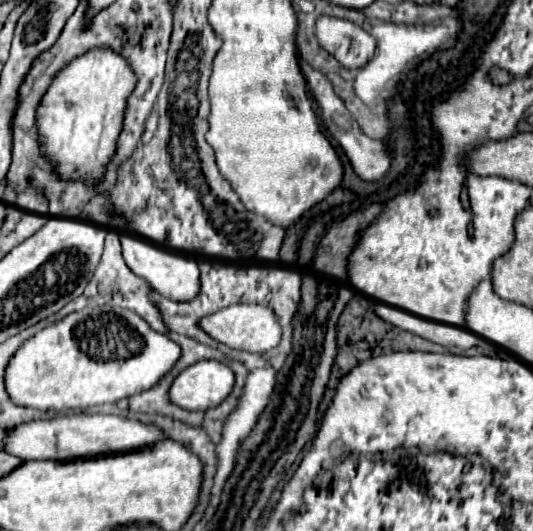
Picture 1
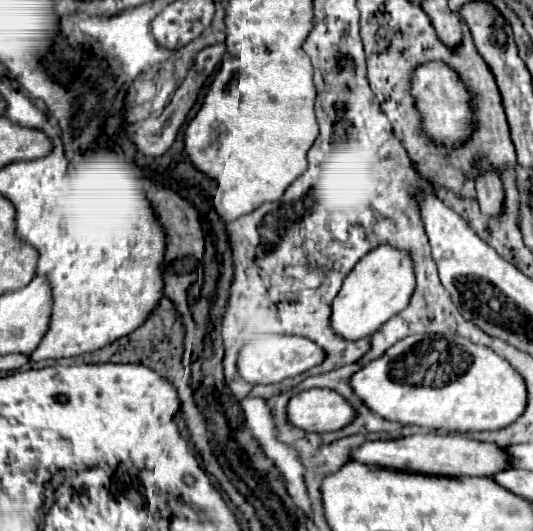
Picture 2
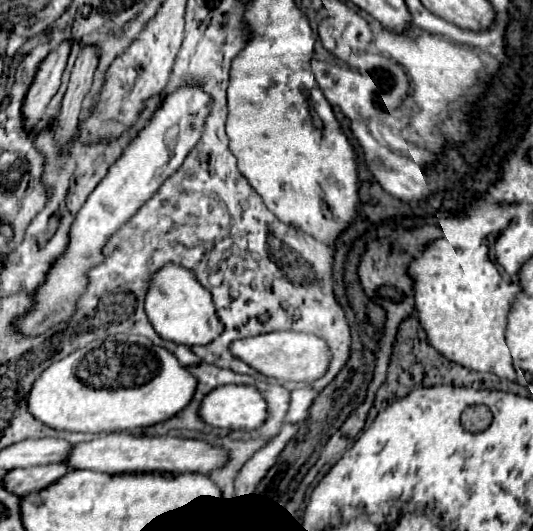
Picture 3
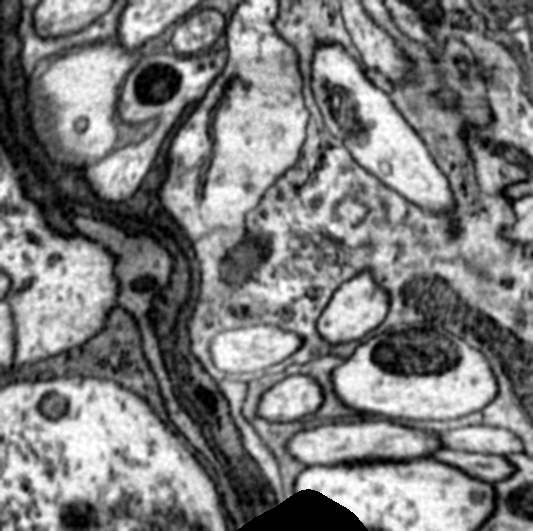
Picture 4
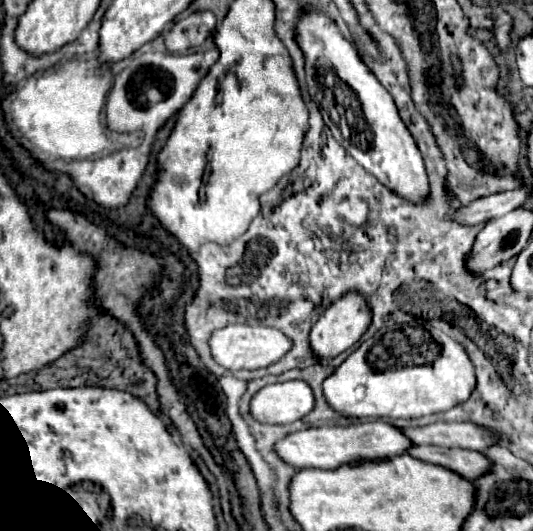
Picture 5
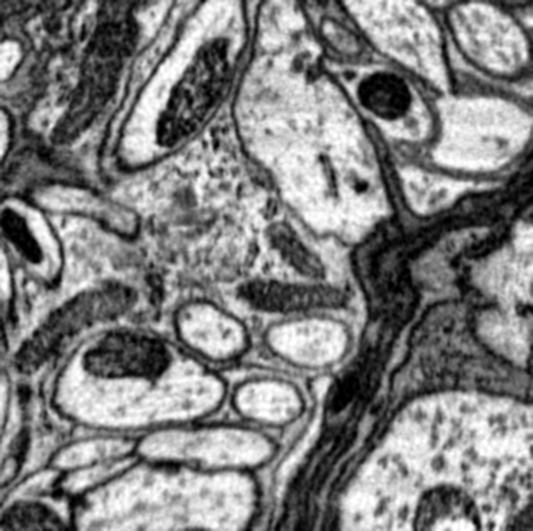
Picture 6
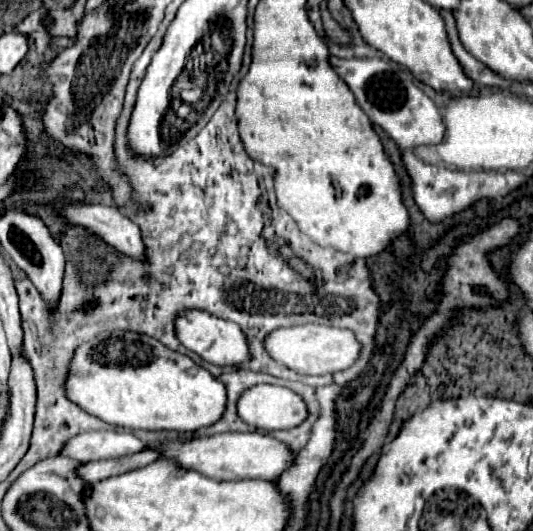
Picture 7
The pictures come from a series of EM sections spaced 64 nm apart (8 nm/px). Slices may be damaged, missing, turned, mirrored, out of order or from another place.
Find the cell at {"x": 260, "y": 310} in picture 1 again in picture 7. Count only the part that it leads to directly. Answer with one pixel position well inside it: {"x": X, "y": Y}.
{"x": 315, "y": 349}

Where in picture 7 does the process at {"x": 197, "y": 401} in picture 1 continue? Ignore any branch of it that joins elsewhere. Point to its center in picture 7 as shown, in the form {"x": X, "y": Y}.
{"x": 272, "y": 408}

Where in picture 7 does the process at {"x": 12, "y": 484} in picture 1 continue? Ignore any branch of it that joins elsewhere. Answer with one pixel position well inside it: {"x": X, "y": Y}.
{"x": 169, "y": 516}

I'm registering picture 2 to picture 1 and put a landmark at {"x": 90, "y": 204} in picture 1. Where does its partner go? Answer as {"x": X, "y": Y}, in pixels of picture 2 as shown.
{"x": 438, "y": 202}

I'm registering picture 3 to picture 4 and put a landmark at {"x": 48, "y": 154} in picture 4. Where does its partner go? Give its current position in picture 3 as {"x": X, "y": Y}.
{"x": 492, "y": 149}

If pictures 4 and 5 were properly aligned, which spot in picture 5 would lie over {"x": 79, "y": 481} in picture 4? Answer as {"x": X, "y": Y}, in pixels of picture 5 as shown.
{"x": 91, "y": 469}

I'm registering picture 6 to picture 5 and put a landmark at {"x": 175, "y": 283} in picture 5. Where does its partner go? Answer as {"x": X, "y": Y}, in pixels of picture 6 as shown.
{"x": 364, "y": 273}

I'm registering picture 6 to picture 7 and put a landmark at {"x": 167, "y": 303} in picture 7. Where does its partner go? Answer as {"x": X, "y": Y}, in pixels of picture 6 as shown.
{"x": 176, "y": 303}

